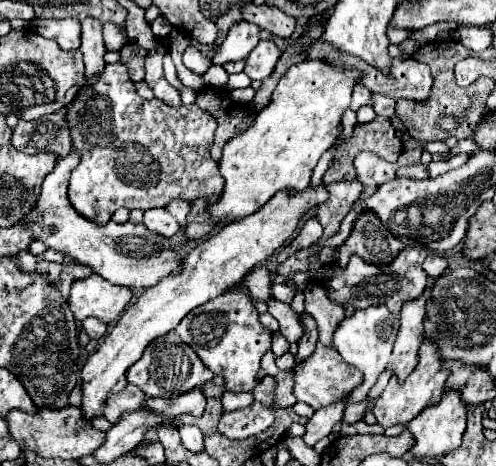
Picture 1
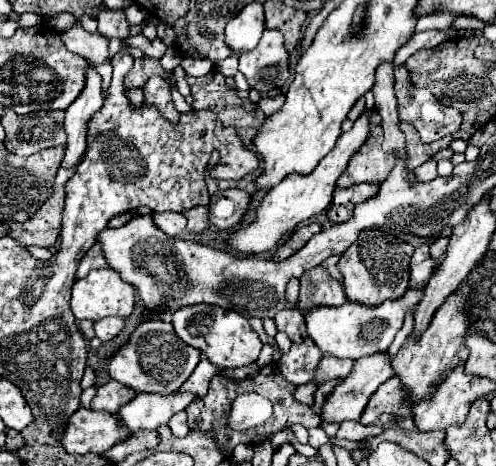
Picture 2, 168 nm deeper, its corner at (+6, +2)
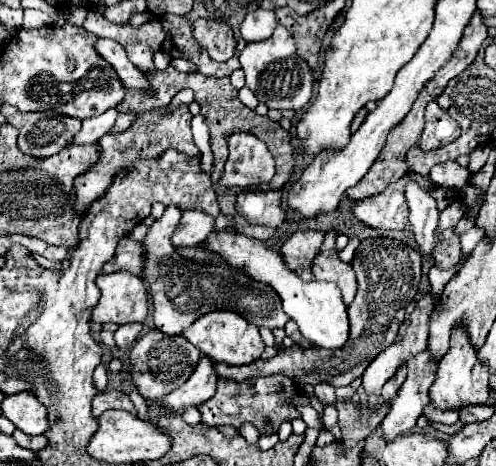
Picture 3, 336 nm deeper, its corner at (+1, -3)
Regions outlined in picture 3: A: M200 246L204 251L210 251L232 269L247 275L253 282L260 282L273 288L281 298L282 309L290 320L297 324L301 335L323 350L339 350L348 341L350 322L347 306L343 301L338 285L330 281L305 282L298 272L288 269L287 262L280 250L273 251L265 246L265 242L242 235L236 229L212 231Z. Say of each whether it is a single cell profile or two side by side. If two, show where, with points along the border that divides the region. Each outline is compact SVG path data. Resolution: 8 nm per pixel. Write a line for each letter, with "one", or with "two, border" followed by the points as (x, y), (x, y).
A: one

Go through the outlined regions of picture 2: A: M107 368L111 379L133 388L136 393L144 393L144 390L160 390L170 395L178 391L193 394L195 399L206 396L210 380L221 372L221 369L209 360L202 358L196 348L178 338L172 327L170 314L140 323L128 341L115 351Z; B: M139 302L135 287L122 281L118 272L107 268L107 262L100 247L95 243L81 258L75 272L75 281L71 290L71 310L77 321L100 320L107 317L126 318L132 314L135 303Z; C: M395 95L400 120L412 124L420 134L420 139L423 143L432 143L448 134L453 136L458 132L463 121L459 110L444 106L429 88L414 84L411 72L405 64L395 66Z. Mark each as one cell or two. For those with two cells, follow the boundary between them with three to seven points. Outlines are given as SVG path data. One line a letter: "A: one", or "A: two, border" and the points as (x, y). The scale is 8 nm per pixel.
A: two, border (201, 357), (195, 368), (177, 390)
B: two, border (106, 267), (93, 268), (83, 277), (75, 279)
C: one

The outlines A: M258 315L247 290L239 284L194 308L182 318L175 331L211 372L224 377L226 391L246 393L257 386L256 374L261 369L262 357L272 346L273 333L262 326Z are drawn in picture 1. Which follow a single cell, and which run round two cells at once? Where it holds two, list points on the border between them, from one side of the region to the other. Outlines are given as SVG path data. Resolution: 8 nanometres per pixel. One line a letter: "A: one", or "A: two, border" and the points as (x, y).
A: one

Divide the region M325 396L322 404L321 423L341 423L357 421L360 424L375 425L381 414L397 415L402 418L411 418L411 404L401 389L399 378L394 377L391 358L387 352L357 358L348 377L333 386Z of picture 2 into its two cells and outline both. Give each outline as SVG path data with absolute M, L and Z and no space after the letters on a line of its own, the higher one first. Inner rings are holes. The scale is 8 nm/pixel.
M387 352L357 358L348 377L342 382L334 385L332 390L325 396L322 404L321 423L341 423L344 421L357 421L360 419L368 399L376 392L380 384L394 377L394 370L391 366L391 358Z
M393 377L378 386L376 392L368 399L360 419L357 422L366 425L378 423L381 414L397 415L402 418L411 418L411 404L401 389L399 378Z

